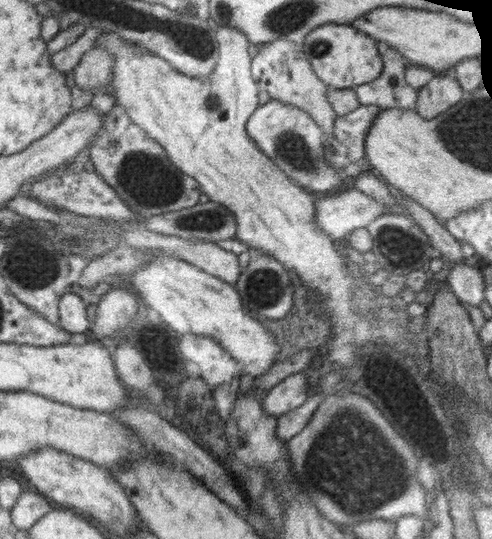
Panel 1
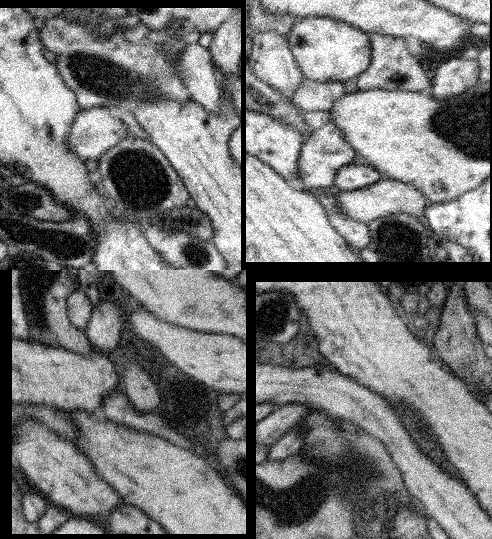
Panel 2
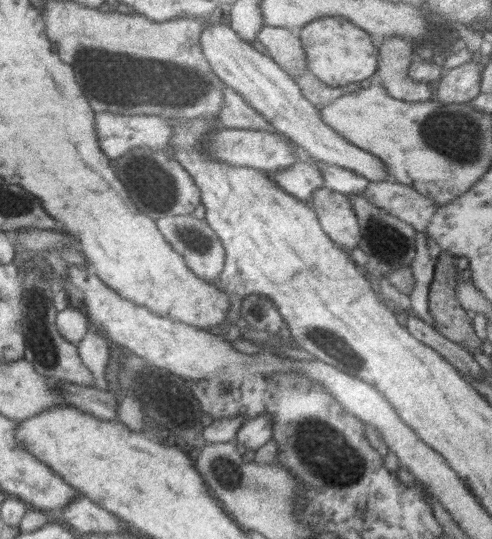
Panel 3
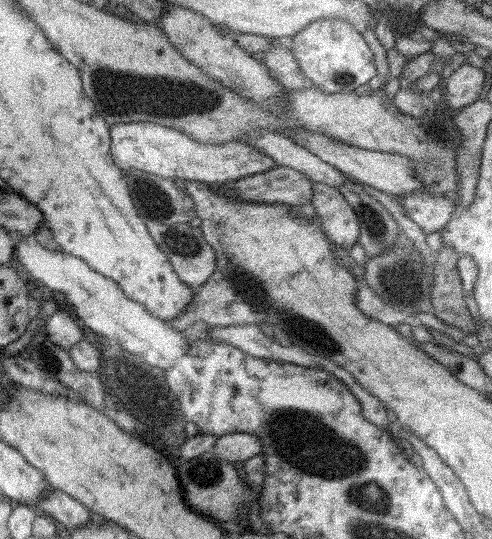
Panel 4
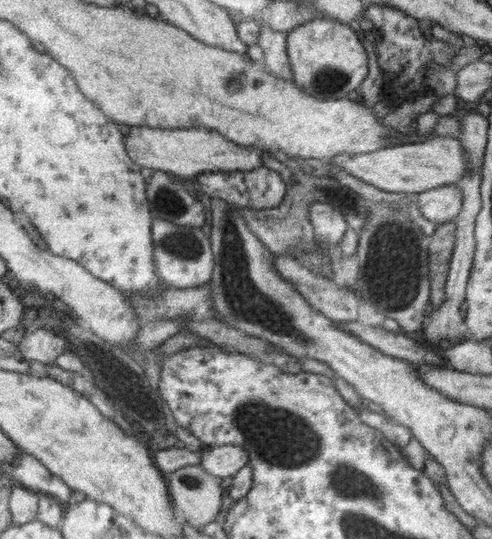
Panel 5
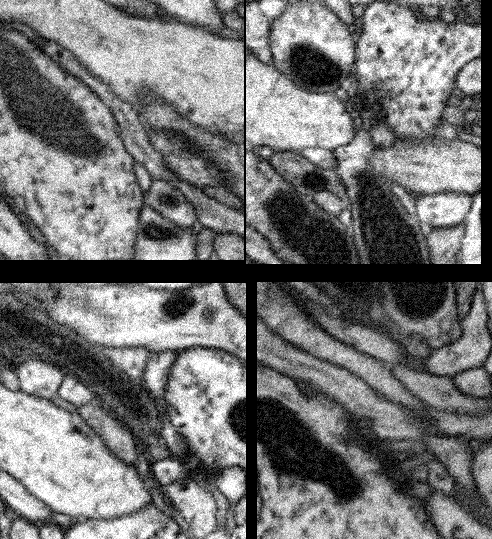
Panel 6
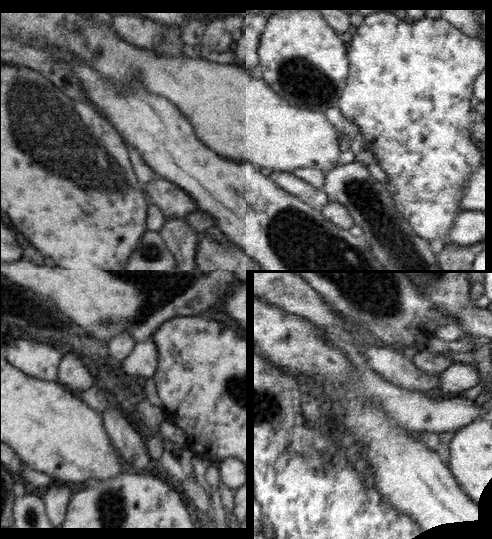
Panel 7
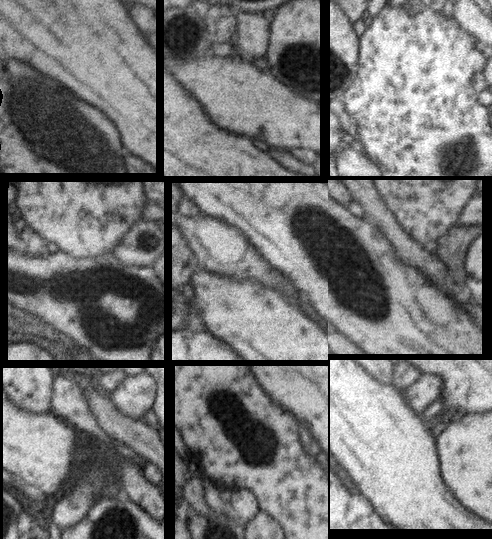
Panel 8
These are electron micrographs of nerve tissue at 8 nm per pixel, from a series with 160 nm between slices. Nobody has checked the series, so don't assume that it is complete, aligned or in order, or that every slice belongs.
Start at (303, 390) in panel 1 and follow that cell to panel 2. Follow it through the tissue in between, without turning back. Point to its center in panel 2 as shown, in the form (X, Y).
(288, 416)

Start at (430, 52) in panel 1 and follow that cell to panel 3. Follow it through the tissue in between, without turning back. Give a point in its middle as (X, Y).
(294, 1)

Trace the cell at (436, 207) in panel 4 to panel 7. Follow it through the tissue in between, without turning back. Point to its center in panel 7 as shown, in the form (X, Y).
(470, 227)

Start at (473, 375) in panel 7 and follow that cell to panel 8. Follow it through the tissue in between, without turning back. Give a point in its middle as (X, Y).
(427, 389)

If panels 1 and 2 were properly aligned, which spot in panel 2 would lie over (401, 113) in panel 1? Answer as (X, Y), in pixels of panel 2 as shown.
(405, 102)

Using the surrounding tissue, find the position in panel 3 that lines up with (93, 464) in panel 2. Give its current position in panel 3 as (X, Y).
(75, 468)

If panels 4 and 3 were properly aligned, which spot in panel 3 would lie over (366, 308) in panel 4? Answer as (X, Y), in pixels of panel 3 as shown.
(363, 306)

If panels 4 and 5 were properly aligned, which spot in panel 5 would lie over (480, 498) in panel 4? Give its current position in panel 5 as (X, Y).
(477, 497)

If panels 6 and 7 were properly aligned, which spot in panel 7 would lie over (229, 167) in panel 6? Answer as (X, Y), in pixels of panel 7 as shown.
(234, 196)

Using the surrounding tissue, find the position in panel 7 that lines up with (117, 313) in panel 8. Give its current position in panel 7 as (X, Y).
(110, 300)

